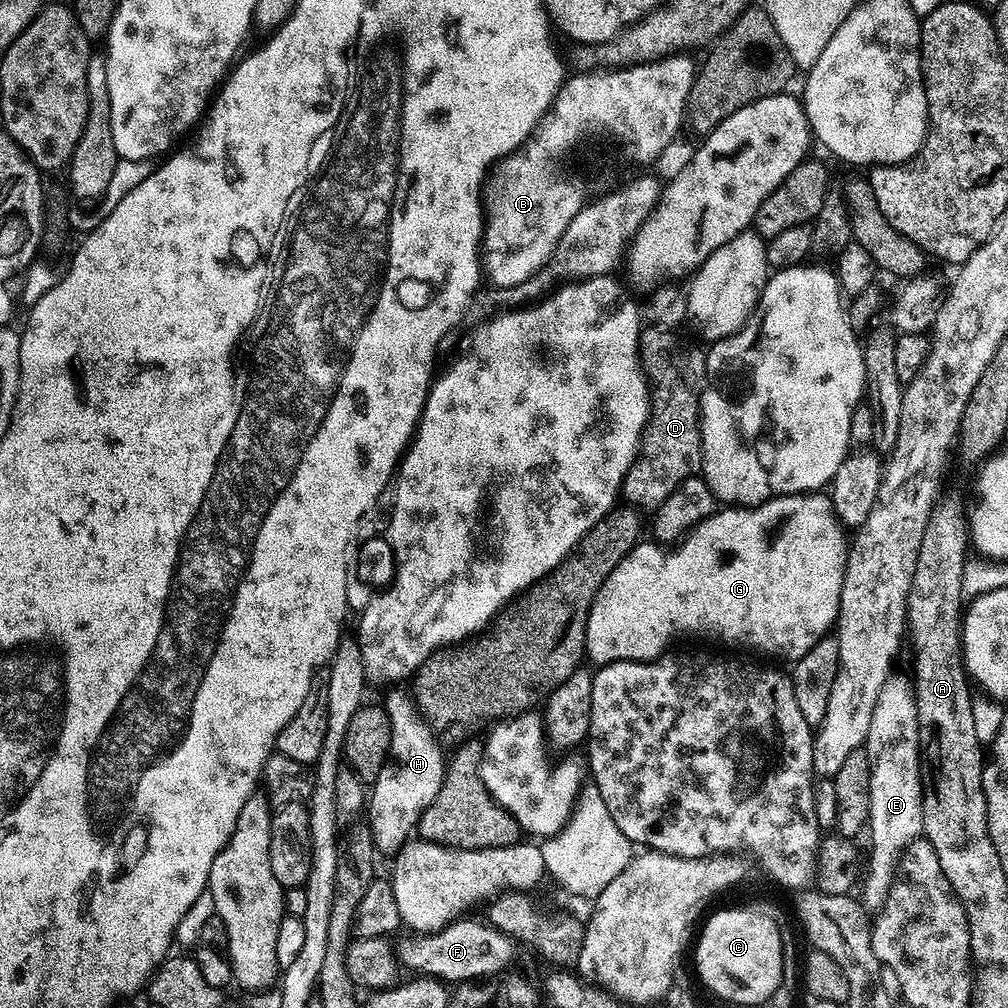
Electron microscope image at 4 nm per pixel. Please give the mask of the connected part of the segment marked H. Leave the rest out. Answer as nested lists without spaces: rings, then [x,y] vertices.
[[[400,686],[393,687],[389,691],[392,693],[382,700],[392,723],[390,759],[376,776],[366,800],[366,828],[372,832],[375,851],[380,854],[399,853],[409,843],[410,837],[417,831],[420,815],[430,802],[434,802],[438,790],[442,790],[446,767],[446,754],[444,756],[443,750],[436,745],[436,736],[432,733],[435,731],[422,719],[415,699],[402,689]]]

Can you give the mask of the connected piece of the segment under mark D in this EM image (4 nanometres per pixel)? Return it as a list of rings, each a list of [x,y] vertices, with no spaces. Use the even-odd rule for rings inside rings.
[[[648,326],[640,333],[640,363],[650,385],[648,423],[640,435],[640,451],[624,476],[622,496],[637,510],[655,510],[680,483],[700,472],[700,394],[706,387],[705,349],[687,344],[675,331]]]

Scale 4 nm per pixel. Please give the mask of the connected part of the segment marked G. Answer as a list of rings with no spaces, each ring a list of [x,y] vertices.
[[[823,491],[801,492],[798,496],[776,496],[773,500],[759,506],[724,506],[714,511],[708,519],[696,525],[676,547],[669,550],[659,543],[644,544],[637,543],[631,548],[610,570],[606,582],[602,582],[602,590],[598,590],[596,600],[588,615],[586,626],[586,649],[587,659],[593,660],[593,665],[613,664],[616,660],[655,660],[665,655],[668,643],[675,636],[683,632],[705,632],[708,636],[717,636],[728,644],[741,644],[744,648],[753,648],[756,652],[765,652],[768,656],[785,656],[789,662],[800,660],[807,654],[819,640],[833,631],[840,615],[840,595],[844,582],[844,571],[848,566],[848,550],[850,547],[849,537],[844,537],[845,525],[839,516],[836,515],[836,507],[832,504],[831,495]]]

